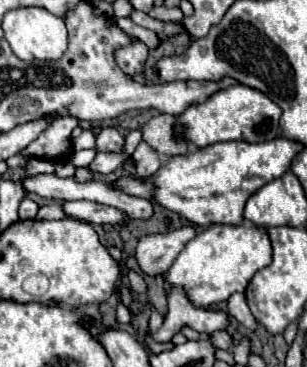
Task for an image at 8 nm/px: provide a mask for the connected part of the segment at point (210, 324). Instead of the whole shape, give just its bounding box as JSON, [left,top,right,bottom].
[153,282,231,342]

